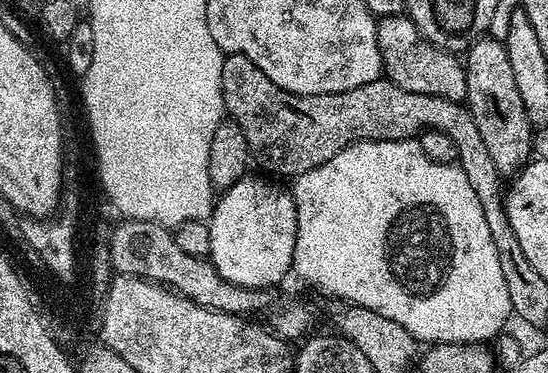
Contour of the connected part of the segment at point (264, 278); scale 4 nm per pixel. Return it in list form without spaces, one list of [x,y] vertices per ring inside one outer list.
[[[247,174],[223,191],[208,222],[209,259],[219,274],[234,285],[271,289],[293,269],[298,231],[293,193],[276,183],[279,181],[266,178]]]

